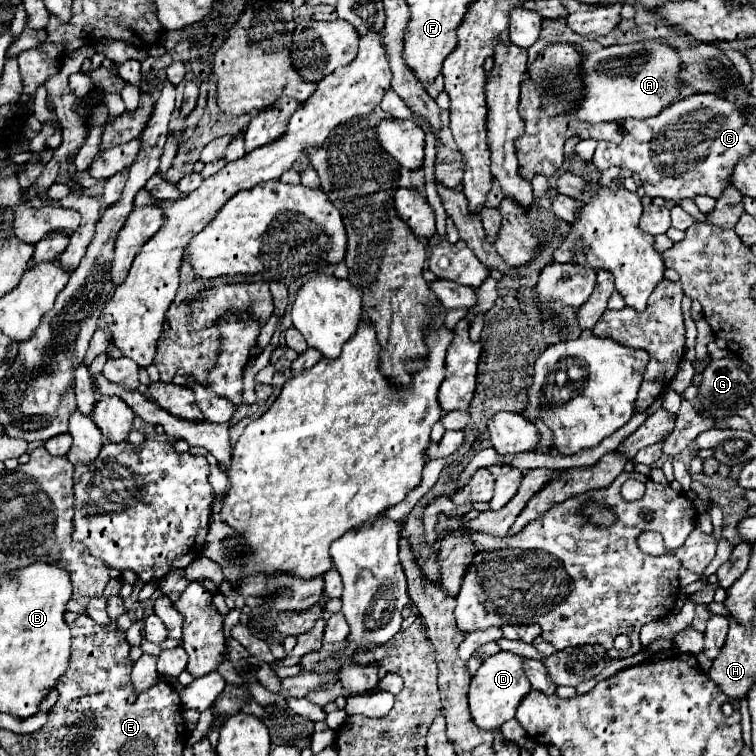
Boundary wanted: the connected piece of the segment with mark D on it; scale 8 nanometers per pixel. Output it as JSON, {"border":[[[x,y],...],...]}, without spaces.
{"border":[[[500,651],[496,655],[484,659],[480,669],[472,677],[472,685],[470,685],[470,693],[468,693],[468,703],[470,703],[472,719],[474,719],[474,723],[480,729],[492,731],[492,729],[498,729],[508,719],[514,719],[518,705],[532,691],[522,663],[524,663],[522,657],[518,657],[514,653]]]}

